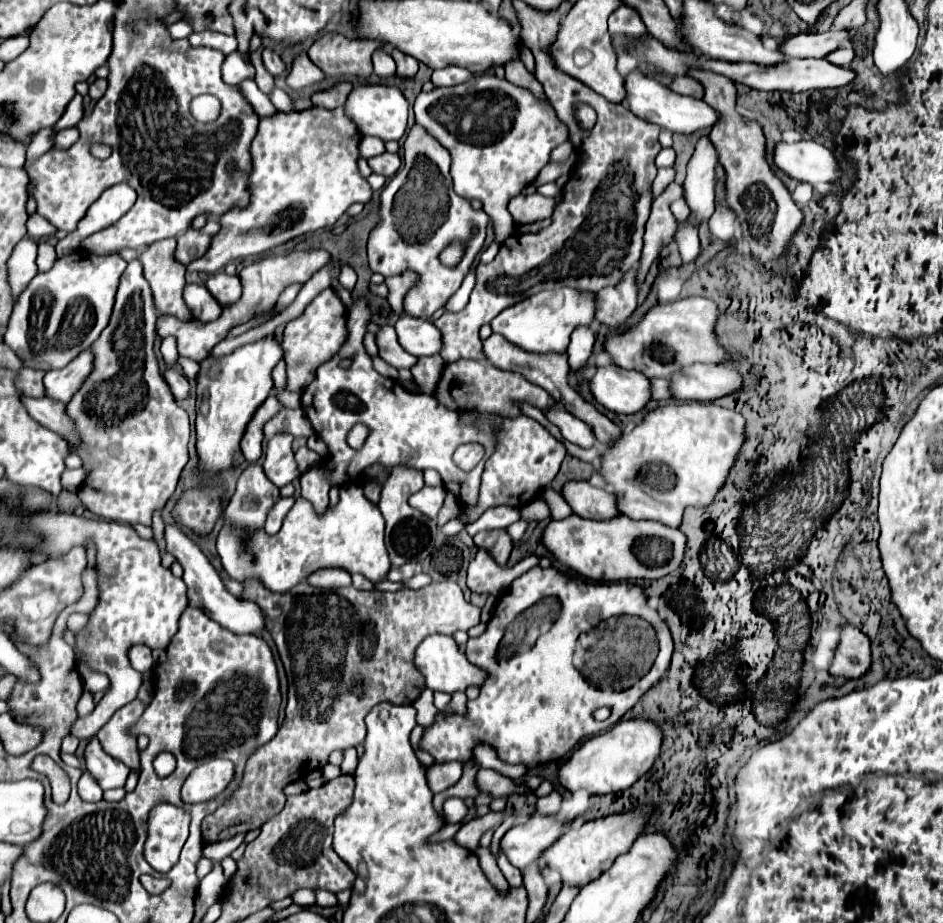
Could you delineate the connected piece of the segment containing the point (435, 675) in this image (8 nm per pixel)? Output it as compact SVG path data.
M432 634L428 636L418 648L416 648L416 658L414 658L416 668L424 674L426 686L434 692L466 692L470 686L480 688L486 682L486 670L480 666L468 662L468 658L460 652L458 644L454 642L452 636L442 636L442 634Z

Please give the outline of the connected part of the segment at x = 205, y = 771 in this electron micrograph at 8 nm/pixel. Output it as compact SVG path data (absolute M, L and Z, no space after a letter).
M222 758L208 760L198 766L182 786L184 804L208 802L222 794L234 778L234 764Z

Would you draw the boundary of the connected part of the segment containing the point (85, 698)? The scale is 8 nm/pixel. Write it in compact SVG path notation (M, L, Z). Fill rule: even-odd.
M90 692L82 694L82 698L78 700L76 710L78 710L78 716L86 716L86 714L90 714L94 710L94 702L92 702L92 694Z

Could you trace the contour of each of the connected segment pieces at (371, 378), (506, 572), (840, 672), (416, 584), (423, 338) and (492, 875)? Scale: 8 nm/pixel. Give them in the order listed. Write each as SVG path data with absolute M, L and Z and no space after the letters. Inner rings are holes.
M354 296L348 308L348 342L344 342L344 346L330 358L330 362L324 362L324 366L316 370L316 378L302 392L302 408L314 432L328 444L330 450L330 458L320 470L310 468L300 476L302 496L312 502L316 510L324 512L328 508L328 490L332 484L342 486L346 480L356 480L362 476L366 466L380 462L388 470L398 464L408 464L422 472L426 468L434 468L442 476L444 488L452 496L456 496L460 506L476 506L484 458L472 472L464 472L454 464L452 454L460 444L480 442L486 446L490 456L496 448L498 430L494 426L480 428L476 420L470 424L462 424L460 414L440 406L434 396L412 394L400 382L378 374L372 366L370 354L364 348L364 336L368 324L372 322L372 316L374 310L368 296ZM342 358L352 358L352 366L348 370L338 368L338 362ZM356 424L364 424L370 430L360 450L350 448L346 442L348 432Z
M478 550L468 568L468 588L476 594L486 592L492 596L500 596L516 576L538 565L539 561L538 556L530 555L513 567L500 566L492 562L492 554L488 554L488 550Z
M846 624L840 632L840 644L836 648L836 656L828 672L836 678L846 680L862 678L870 670L870 662L870 638L858 628L850 628L850 624Z
M420 573L410 578L410 580L404 580L401 583L407 588L417 590L430 584L431 582L432 579L429 575Z
M400 316L396 322L396 334L400 344L412 356L434 356L442 350L442 334L430 320Z
M478 848L478 850L476 850L476 856L478 856L480 866L482 866L484 874L488 876L488 880L490 880L500 892L506 892L506 890L508 890L508 882L504 880L500 868L496 866L496 858L494 858L494 854L492 854L488 848Z

